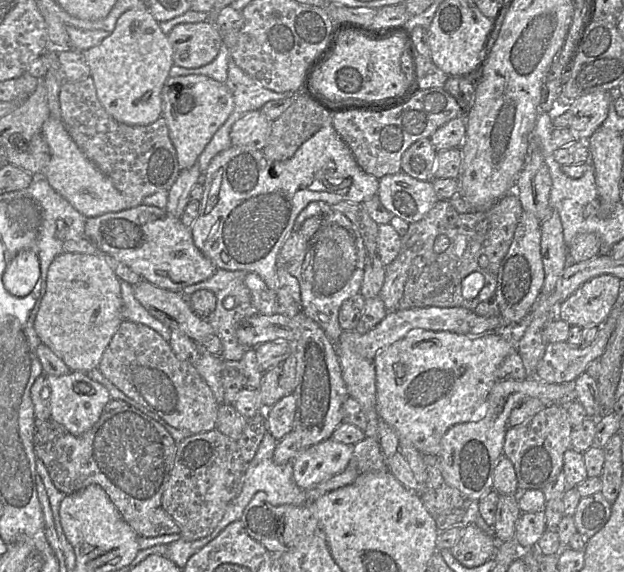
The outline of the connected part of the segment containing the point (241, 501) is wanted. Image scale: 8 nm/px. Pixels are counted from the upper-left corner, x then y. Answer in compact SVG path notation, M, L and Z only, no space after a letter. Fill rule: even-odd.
M265 433L255 456L246 465L244 476L244 484L240 494L227 507L224 516L212 531L212 537L219 533L230 523L240 520L243 510L248 505L253 496L261 491L266 494L267 501L274 506L279 505L302 505L306 503L306 492L304 489L297 486L293 478L292 462L277 464L273 460L273 453L277 444L277 440L270 434Z

